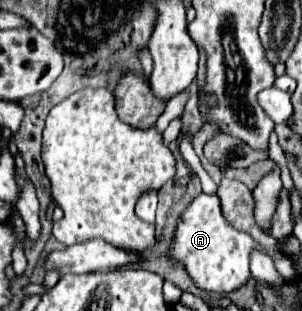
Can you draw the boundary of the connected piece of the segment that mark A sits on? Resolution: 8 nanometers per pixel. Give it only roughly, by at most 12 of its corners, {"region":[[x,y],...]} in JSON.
{"region":[[218,196],[178,220],[172,256],[200,290],[224,294],[250,276],[260,246],[236,232]]}

